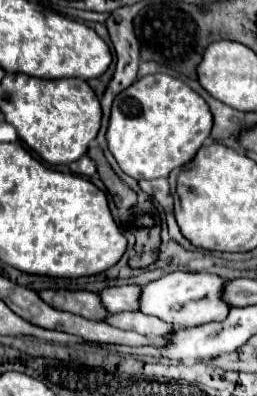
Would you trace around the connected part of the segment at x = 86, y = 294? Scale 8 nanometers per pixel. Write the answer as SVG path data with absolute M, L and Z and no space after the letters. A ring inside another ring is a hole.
M40 289L40 299L44 299L50 307L56 307L60 311L76 313L86 319L104 319L108 311L100 305L100 299L96 293L90 291L66 291L66 289Z

